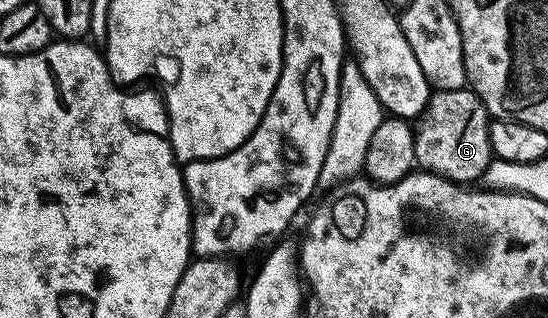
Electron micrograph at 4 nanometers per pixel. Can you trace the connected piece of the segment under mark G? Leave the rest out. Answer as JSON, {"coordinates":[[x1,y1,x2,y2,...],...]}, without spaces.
{"coordinates":[[470,88,432,92,422,117,418,118,414,126,415,160,418,168,448,177,450,181,478,182,493,158,489,143,490,126,486,107]]}

